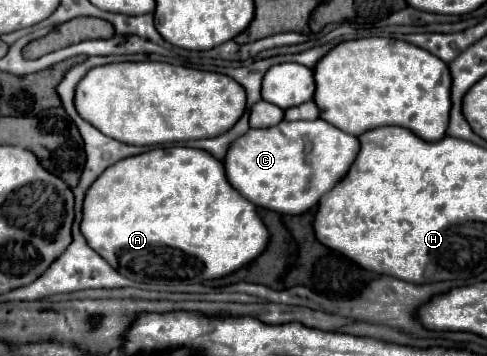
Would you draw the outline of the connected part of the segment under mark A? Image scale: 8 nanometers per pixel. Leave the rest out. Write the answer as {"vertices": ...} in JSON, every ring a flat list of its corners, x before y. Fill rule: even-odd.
{"vertices":[[179,145,107,167,85,195,79,227,89,247,115,271,159,285,225,277,257,259,269,241,255,205,227,183,223,163,207,151]]}

